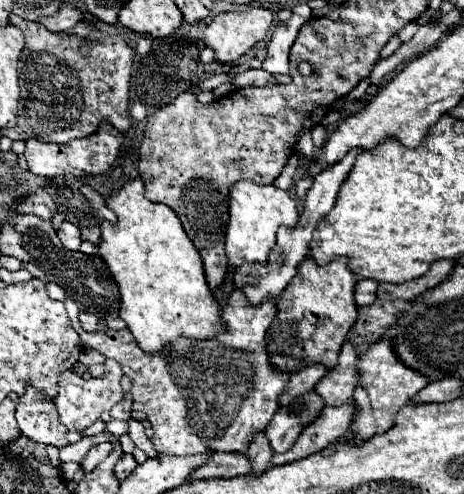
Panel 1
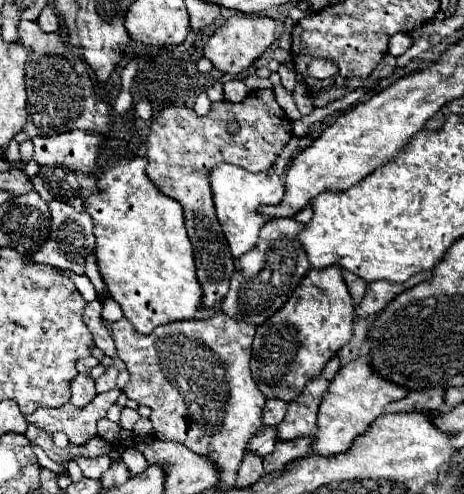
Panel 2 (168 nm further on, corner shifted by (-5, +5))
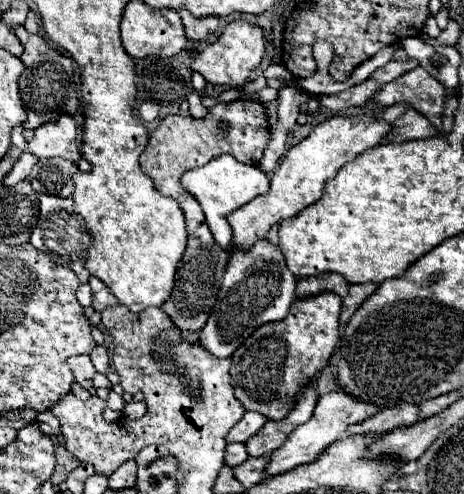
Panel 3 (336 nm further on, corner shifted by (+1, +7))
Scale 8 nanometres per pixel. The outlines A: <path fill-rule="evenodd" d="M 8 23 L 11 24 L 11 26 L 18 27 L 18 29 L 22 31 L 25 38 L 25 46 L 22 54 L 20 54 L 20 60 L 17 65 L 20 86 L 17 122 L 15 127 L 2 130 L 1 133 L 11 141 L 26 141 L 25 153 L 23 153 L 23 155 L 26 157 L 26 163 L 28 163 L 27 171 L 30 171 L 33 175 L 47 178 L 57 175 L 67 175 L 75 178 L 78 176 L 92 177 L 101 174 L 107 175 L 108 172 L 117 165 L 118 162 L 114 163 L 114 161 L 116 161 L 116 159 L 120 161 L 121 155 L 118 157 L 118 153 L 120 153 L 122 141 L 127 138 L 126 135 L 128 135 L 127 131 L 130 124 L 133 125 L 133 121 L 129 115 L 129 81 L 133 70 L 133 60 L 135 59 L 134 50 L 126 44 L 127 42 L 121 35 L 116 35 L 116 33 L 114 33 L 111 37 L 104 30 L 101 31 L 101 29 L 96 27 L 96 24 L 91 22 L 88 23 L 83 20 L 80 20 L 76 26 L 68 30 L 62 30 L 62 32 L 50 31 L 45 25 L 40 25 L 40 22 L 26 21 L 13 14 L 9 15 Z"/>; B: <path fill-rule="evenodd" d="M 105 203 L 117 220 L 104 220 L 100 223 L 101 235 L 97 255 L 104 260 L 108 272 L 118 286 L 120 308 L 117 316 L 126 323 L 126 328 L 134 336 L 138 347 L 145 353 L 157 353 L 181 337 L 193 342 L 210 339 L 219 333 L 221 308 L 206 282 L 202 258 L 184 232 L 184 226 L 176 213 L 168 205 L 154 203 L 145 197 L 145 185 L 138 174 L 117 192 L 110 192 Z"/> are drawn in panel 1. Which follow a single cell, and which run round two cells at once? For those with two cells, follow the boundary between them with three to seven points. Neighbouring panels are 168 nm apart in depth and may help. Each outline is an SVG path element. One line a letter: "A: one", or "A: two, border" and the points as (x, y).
A: two, border (125, 135), (105, 121), (93, 133), (68, 142), (43, 142), (33, 137), (26, 141)
B: one

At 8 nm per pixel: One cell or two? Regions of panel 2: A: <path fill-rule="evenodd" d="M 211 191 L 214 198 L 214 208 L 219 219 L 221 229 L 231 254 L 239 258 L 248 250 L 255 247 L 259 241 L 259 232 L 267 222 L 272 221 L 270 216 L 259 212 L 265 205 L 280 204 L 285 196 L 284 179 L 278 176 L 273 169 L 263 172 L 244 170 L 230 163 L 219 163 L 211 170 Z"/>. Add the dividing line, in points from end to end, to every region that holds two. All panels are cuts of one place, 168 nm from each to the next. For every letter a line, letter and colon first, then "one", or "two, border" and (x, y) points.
A: one

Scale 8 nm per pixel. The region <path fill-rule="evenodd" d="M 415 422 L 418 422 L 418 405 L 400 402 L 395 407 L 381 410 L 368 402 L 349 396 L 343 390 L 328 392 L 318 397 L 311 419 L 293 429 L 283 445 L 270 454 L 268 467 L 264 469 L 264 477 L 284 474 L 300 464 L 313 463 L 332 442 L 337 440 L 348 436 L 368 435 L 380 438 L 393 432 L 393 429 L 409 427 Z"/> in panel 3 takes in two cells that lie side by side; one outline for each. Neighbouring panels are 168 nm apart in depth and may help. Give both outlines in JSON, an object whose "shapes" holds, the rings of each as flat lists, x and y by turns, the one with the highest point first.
{"shapes":[[[340,389,318,397,311,419,293,429,283,445,270,454,268,467,264,469,264,477,284,474,300,464,313,463,332,442,345,439,349,427,360,424,379,411,381,409,377,406,357,400]],[[400,402,395,407,382,409,360,424,352,425,348,428,346,437,370,435,380,438,393,432,393,429,409,427,415,422,418,422,418,405]]]}

